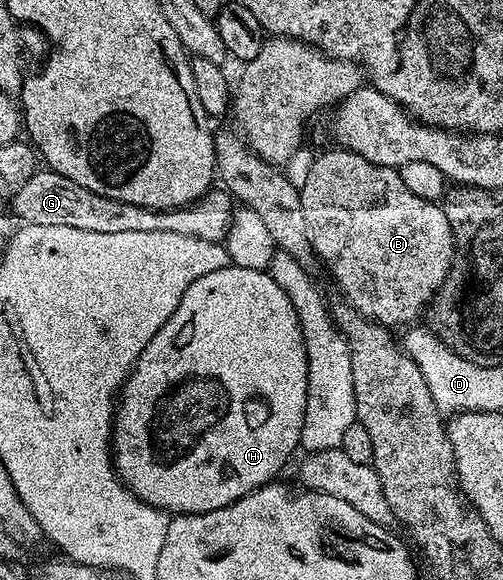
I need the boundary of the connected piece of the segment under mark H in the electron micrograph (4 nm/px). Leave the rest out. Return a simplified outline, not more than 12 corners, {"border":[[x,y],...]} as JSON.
{"border":[[212,270],[120,389],[118,477],[220,510],[299,451],[308,358],[266,270]]}

